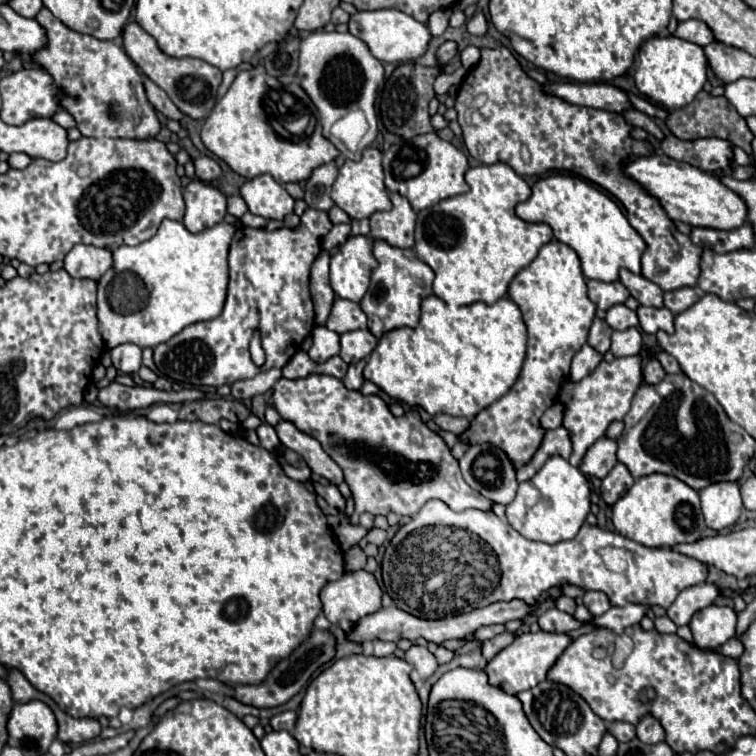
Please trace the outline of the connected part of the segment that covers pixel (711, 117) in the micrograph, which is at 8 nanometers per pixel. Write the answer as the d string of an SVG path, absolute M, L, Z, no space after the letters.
M701 90L689 106L685 106L681 110L669 110L665 124L671 130L671 134L677 136L679 140L721 138L721 140L729 140L731 144L743 148L747 154L751 152L751 140L755 138L753 132L749 130L745 118L739 116L739 112L729 104L729 100L725 96L711 96L705 90Z

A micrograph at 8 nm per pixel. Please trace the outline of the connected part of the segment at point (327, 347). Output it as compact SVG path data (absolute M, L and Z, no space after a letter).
M315 326L315 330L313 330L313 346L309 350L311 360L321 364L321 362L329 360L335 354L339 354L339 334L331 332L325 326Z

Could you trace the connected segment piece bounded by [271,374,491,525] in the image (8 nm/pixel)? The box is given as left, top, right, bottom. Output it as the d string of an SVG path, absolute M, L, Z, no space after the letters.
M309 374L297 380L279 378L273 386L271 406L279 412L283 420L295 424L297 430L301 430L303 434L311 434L345 472L345 482L349 484L355 502L355 510L350 517L350 523L353 525L358 524L361 512L371 512L373 516L377 514L387 516L391 510L401 516L415 516L423 508L423 504L433 498L443 500L447 506L451 506L451 510L467 510L467 508L491 510L491 500L483 498L463 480L459 462L453 458L451 448L437 432L433 432L431 428L427 428L427 424L423 424L415 408L397 418L391 414L383 398L363 396L357 390L347 390L339 378L327 374Z

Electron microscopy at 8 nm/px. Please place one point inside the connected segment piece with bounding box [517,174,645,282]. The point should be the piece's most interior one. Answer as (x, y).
(582, 216)

